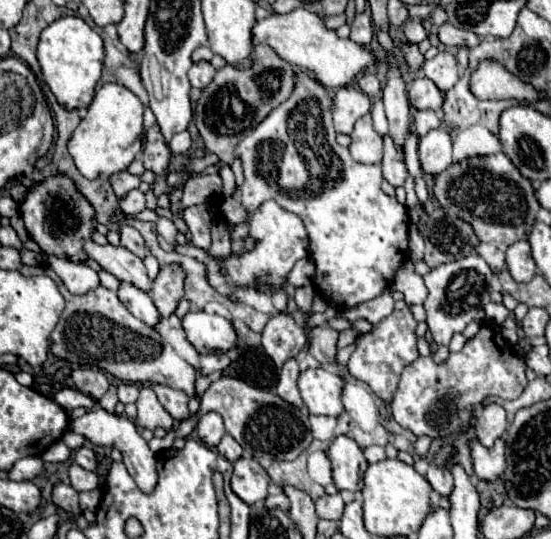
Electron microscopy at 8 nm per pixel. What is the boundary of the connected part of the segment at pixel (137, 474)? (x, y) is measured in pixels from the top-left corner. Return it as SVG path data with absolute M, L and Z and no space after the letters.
M96 403L92 409L88 409L88 413L84 413L82 417L78 417L78 419L74 419L74 421L70 423L70 431L84 435L84 437L90 439L94 445L120 449L122 455L124 455L124 459L126 459L126 469L128 469L128 473L134 477L136 485L138 485L142 491L152 491L152 489L154 489L154 485L156 485L156 481L158 481L156 467L154 467L154 463L156 463L154 453L150 451L148 443L140 437L136 425L134 425L128 417L120 417L120 415L116 415L116 413L110 413L110 411L102 409L102 407Z

